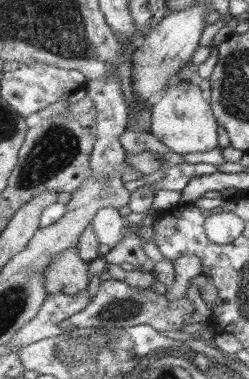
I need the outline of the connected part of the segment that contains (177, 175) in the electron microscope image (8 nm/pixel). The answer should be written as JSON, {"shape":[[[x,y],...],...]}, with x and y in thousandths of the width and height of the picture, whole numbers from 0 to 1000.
{"shape":[[[723,430],[683,435],[663,467],[647,478],[602,488],[627,504],[711,501],[711,507],[731,507],[771,464],[835,462],[863,451],[876,451],[876,443],[835,430]]]}

